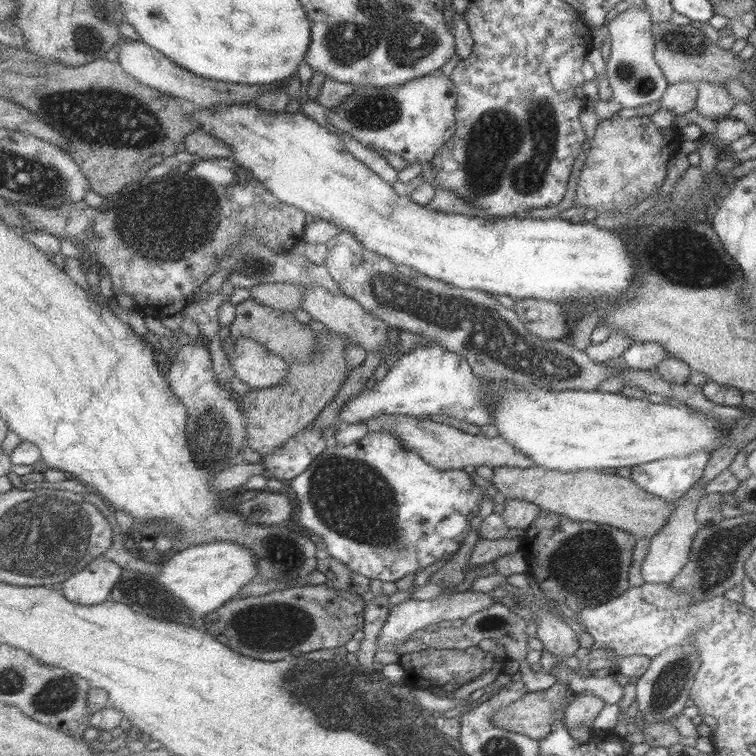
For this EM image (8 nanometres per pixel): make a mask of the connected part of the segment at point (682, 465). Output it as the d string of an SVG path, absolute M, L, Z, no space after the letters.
M698 451L686 457L646 462L633 466L629 477L650 494L676 501L702 478L710 454L710 451Z

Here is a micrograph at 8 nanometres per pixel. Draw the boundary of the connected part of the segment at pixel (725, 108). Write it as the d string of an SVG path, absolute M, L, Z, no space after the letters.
M699 82L696 109L700 115L712 119L715 122L724 120L724 116L736 105L736 101L731 97L723 85Z

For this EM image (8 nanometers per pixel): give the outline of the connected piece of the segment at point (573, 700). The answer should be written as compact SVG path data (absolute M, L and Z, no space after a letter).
M594 694L572 696L564 709L564 723L568 731L578 725L592 726L604 705L604 699Z

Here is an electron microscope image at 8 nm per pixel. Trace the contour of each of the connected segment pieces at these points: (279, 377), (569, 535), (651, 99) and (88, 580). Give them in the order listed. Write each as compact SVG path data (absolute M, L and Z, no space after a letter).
M230 336L222 342L236 375L252 389L266 389L290 381L293 364L248 338Z
M542 509L525 532L520 551L528 564L528 572L539 583L538 588L548 598L566 604L569 609L572 609L573 614L580 613L582 609L607 604L631 588L628 575L636 542L635 538L626 531L616 526L574 522L566 518L566 515Z
M646 4L624 10L606 25L611 42L607 78L612 88L613 99L622 105L622 109L645 107L647 104L659 102L669 83L654 57L654 47L657 43L652 36L652 30L656 29L656 25Z
M100 556L91 566L88 566L88 569L70 578L64 584L62 592L71 602L77 604L85 606L103 604L112 599L110 596L118 586L124 570L118 562Z

